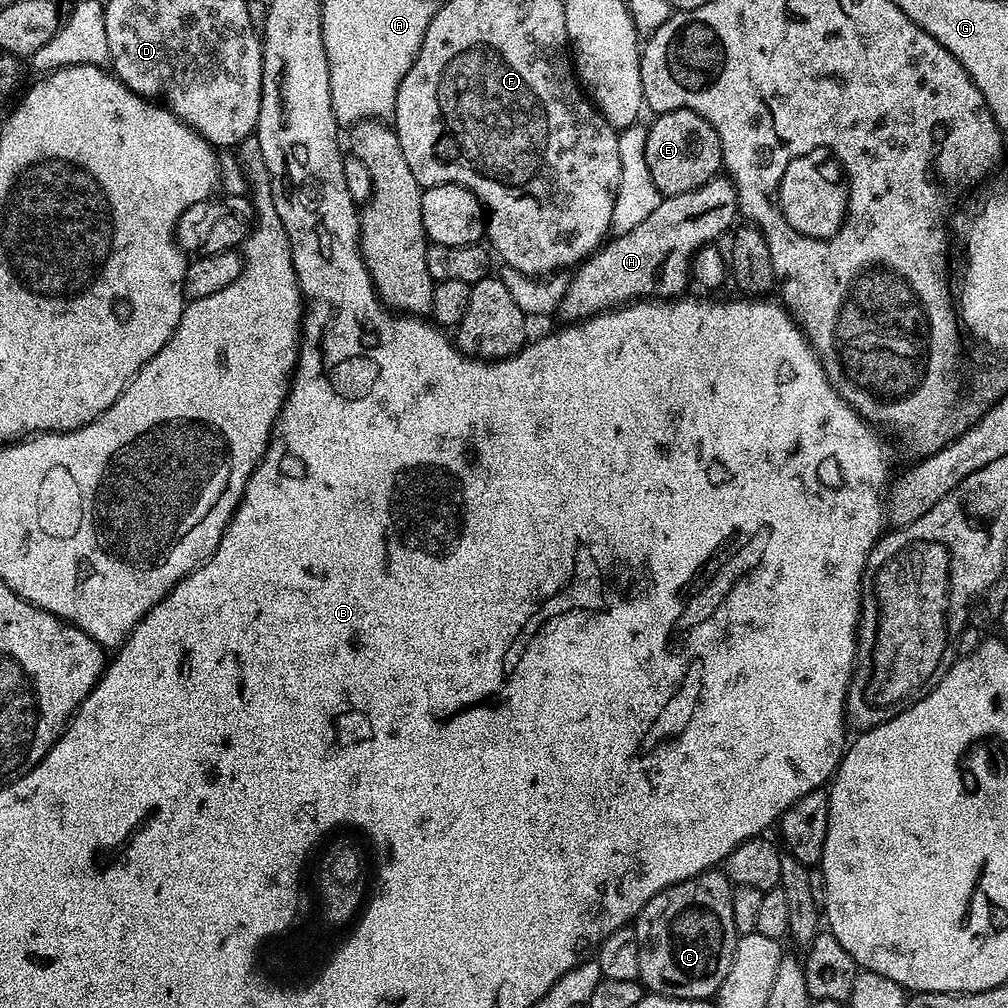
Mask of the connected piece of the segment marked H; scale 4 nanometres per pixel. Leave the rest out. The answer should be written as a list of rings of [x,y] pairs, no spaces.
[[[717,174],[702,186],[686,194],[663,197],[659,206],[646,217],[646,222],[642,222],[642,226],[634,226],[634,230],[621,236],[613,235],[587,260],[580,261],[578,267],[571,273],[566,294],[560,299],[558,316],[561,316],[564,319],[561,321],[564,322],[579,322],[590,316],[596,316],[599,312],[610,312],[613,308],[619,308],[638,300],[679,297],[687,289],[684,287],[690,284],[692,255],[699,248],[719,241],[719,236],[724,231],[727,233],[737,223],[737,220],[736,188],[732,185],[731,179],[724,174]]]

